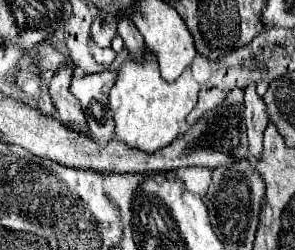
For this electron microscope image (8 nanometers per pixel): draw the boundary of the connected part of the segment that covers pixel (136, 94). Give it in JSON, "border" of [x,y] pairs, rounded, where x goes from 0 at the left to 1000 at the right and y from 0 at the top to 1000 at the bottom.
{"border":[[[495,208],[488,256],[468,256],[447,232],[434,232],[420,264],[400,280],[400,320],[380,344],[366,384],[373,432],[386,448],[386,488],[393,488],[386,560],[420,568],[434,592],[461,592],[502,616],[569,584],[603,552],[610,496],[664,424],[671,360],[678,344],[651,312],[644,280],[610,320],[597,320],[597,336],[563,336],[536,288],[529,224]]]}

